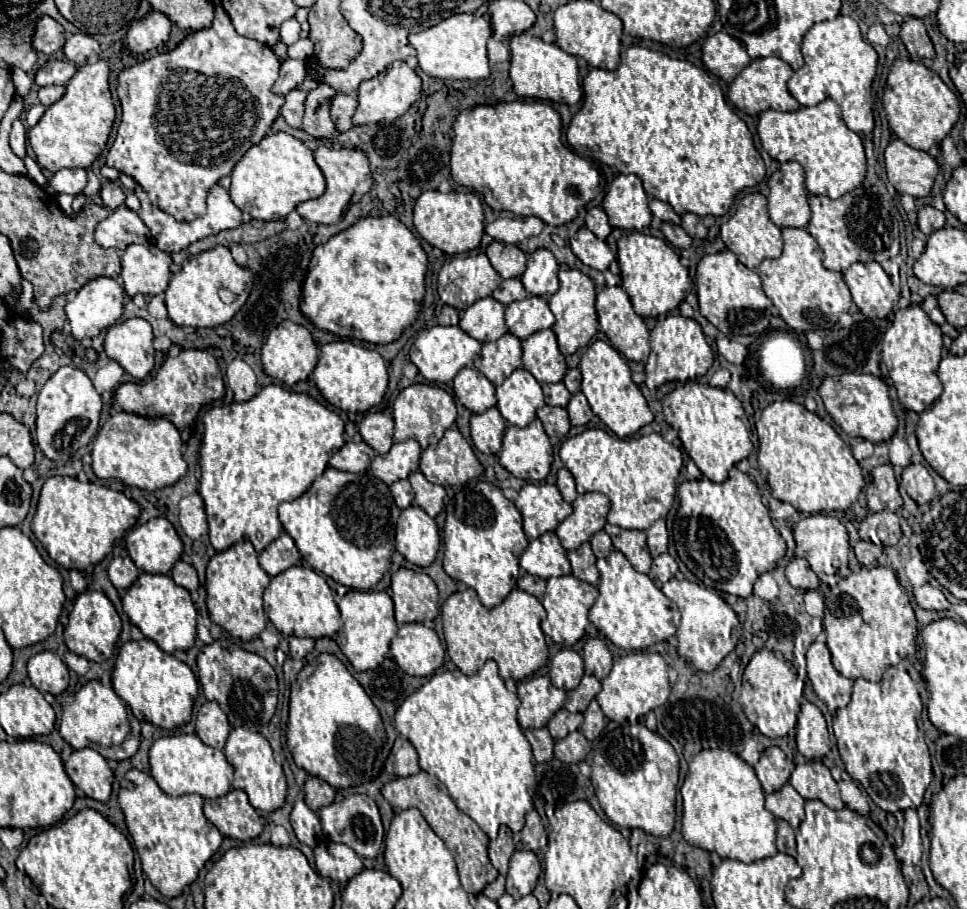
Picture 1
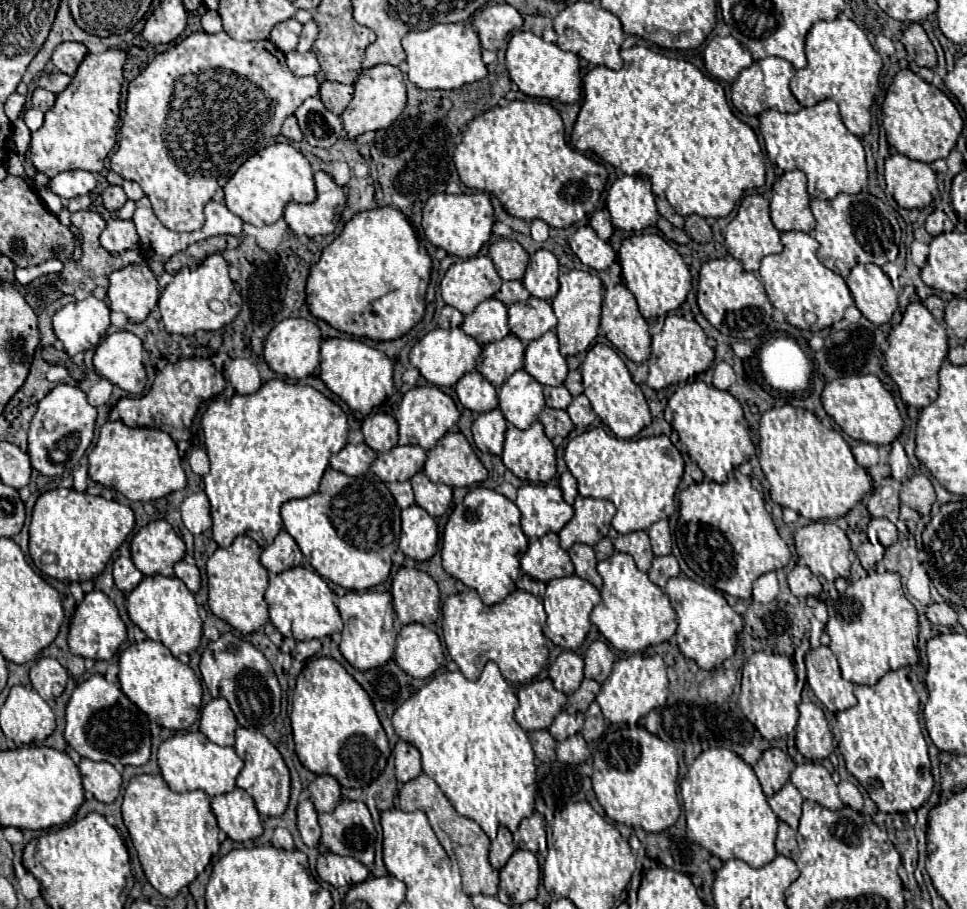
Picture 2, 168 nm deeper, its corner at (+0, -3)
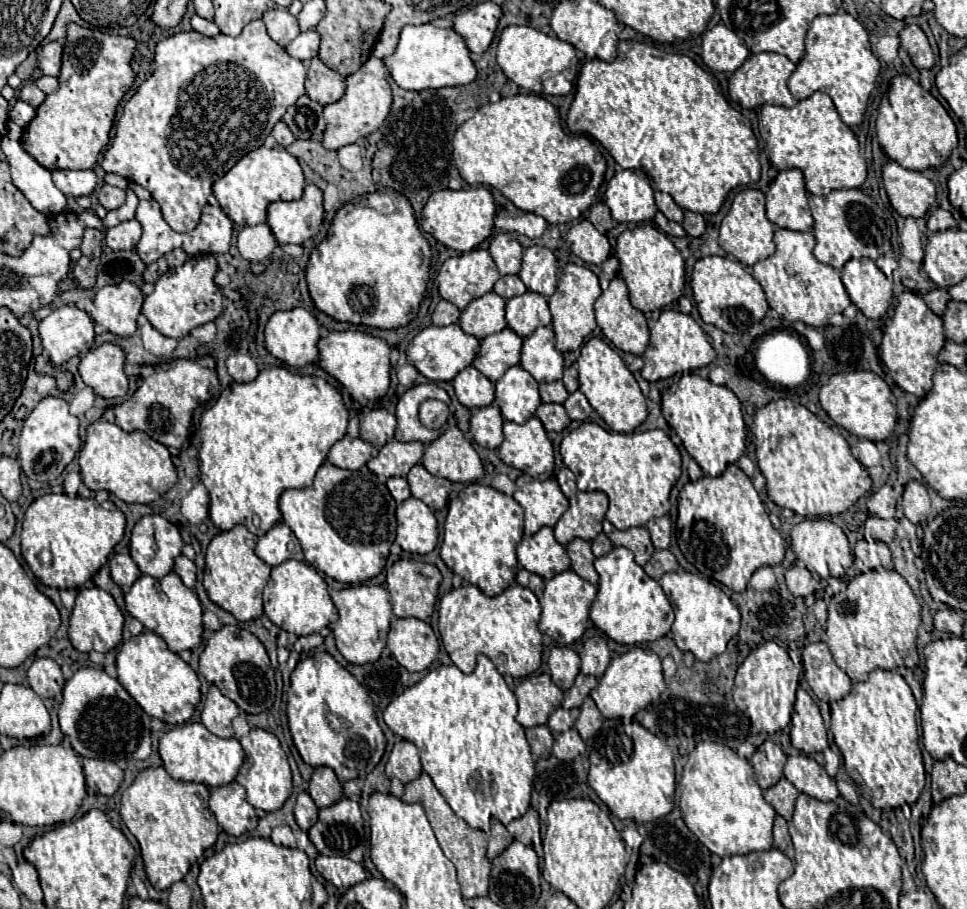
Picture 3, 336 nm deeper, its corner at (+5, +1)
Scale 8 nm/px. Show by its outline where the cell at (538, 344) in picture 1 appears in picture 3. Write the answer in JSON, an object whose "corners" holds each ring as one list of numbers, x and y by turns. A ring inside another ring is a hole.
{"corners":[[537,327,523,339,519,365,539,383,559,381,563,377,563,355,555,349,555,333,551,327]]}

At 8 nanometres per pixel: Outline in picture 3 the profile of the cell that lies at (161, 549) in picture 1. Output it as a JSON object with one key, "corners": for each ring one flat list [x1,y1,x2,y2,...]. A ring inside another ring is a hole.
{"corners":[[145,515,139,519,139,523,133,527,131,533,131,559,137,563,139,571,145,575,151,575,155,579,165,577,175,563,175,557,181,555,183,539,179,535,179,529,163,519,161,515]]}

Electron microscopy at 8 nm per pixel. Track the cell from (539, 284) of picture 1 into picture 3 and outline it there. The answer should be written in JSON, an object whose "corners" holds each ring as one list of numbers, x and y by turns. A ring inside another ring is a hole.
{"corners":[[539,245,525,249,519,277,529,291,549,297,557,287,557,261,551,249]]}

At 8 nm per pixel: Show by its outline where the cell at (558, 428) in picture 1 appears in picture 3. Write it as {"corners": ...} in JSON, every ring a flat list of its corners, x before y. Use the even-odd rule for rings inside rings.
{"corners":[[541,403,537,409,537,417,541,419,541,423,547,431,563,431,571,423,565,407,555,405,555,403]]}

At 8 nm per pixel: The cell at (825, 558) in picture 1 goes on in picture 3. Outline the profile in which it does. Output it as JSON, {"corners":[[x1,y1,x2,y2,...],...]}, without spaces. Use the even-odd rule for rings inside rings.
{"corners":[[805,519,803,523,797,523,791,531,789,543,797,559,819,577,843,577,845,571,853,565,851,547,843,529,829,519]]}

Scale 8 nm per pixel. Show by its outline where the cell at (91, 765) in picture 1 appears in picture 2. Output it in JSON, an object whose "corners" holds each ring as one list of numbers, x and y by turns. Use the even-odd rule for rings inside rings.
{"corners":[[82,759,78,767,82,773,84,789,90,791,98,801,112,803,120,795,122,775,114,769,114,765,104,761]]}

